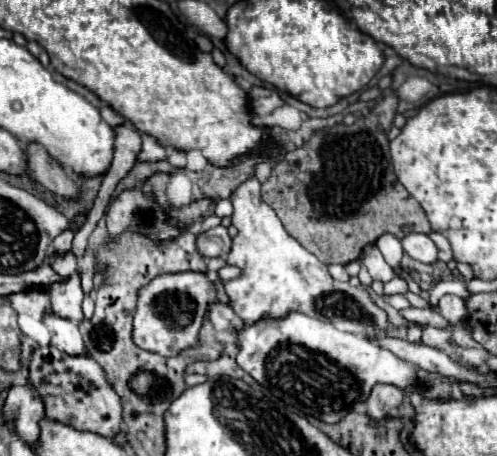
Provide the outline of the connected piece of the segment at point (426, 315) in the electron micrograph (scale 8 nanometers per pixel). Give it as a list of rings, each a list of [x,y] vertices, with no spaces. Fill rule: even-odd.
[[[410,307],[410,309],[402,309],[400,313],[402,313],[404,319],[414,321],[414,323],[426,323],[426,325],[434,325],[434,327],[446,327],[448,325],[446,319],[442,319],[438,313],[434,313],[430,309],[414,309],[414,307]]]

